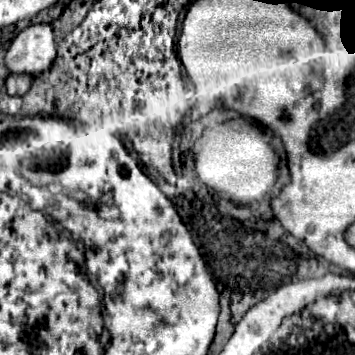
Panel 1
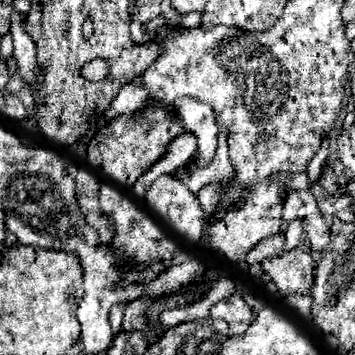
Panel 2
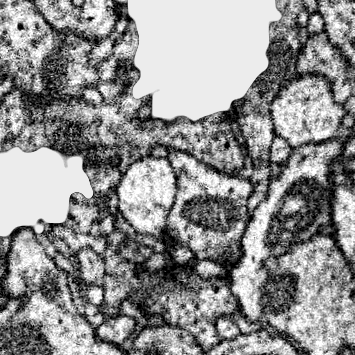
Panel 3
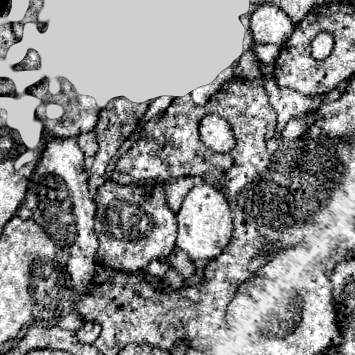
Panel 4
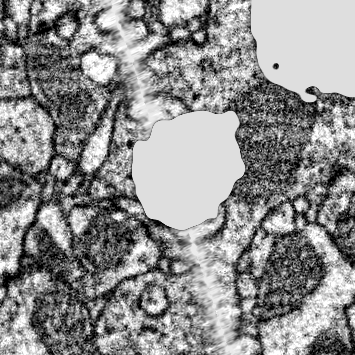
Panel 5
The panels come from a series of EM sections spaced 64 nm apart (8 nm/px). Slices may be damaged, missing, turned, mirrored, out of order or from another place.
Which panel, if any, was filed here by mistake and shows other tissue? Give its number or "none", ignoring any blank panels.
1

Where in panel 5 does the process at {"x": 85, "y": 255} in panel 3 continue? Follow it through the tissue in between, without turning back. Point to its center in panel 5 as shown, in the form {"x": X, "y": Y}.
{"x": 248, "y": 286}

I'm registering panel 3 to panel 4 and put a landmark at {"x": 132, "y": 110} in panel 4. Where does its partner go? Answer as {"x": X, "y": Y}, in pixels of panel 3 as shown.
{"x": 244, "y": 105}

